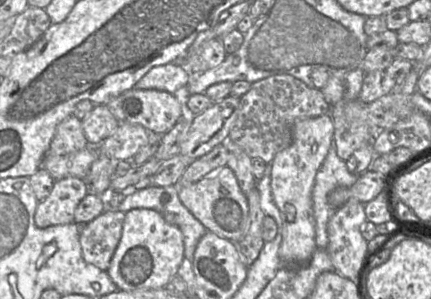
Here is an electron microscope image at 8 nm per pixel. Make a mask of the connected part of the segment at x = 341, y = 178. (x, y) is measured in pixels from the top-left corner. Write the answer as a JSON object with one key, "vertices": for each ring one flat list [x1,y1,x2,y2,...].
{"vertices":[[334,141,315,176,312,189,313,217,315,221,315,240,318,248,328,246,327,226,336,210,328,203,328,195,337,187,350,187,358,180,358,175,350,173,346,161,337,155]]}

